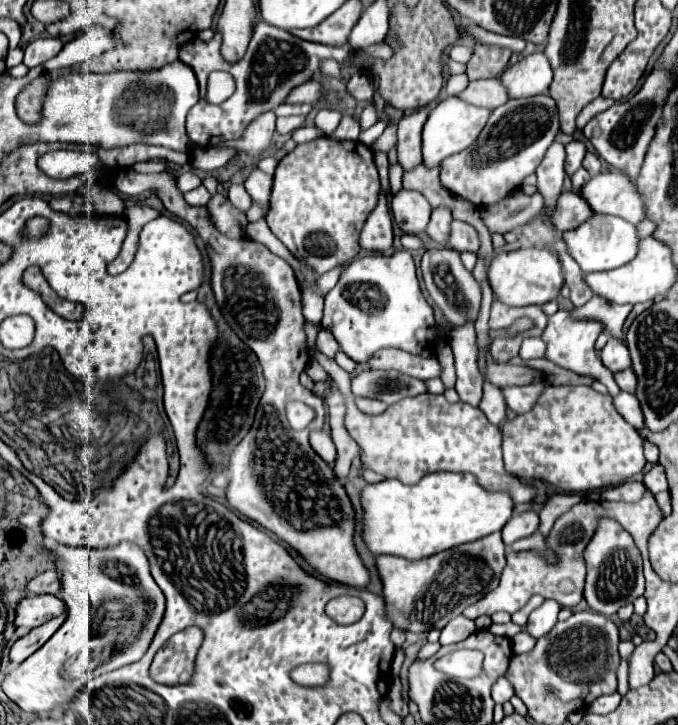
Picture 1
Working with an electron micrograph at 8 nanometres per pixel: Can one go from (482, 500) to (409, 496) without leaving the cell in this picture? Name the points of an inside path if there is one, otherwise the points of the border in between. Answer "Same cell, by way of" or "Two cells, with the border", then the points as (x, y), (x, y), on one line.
Same cell, by way of (440, 507)

